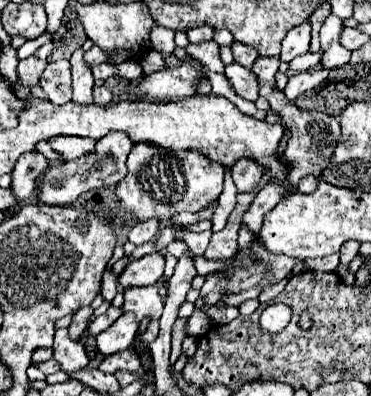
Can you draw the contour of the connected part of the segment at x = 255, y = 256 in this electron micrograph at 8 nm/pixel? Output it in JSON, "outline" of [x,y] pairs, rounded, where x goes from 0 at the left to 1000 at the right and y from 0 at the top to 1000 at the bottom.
{"outline":[[[682,604],[677,624],[671,629],[644,629],[639,644],[633,644],[633,659],[623,664],[617,679],[606,684],[585,684],[585,689],[563,689],[553,699],[553,715],[542,725],[542,755],[553,755],[563,740],[590,740],[596,745],[596,760],[606,760],[606,750],[623,750],[633,740],[650,740],[660,730],[677,730],[677,725],[704,725],[704,730],[720,730],[720,725],[736,725],[747,720],[752,710],[763,710],[768,699],[779,699],[779,689],[790,684],[795,664],[806,664],[811,654],[784,654],[774,644],[752,644],[752,639],[736,639],[725,629],[709,624],[709,614],[698,604]]]}

